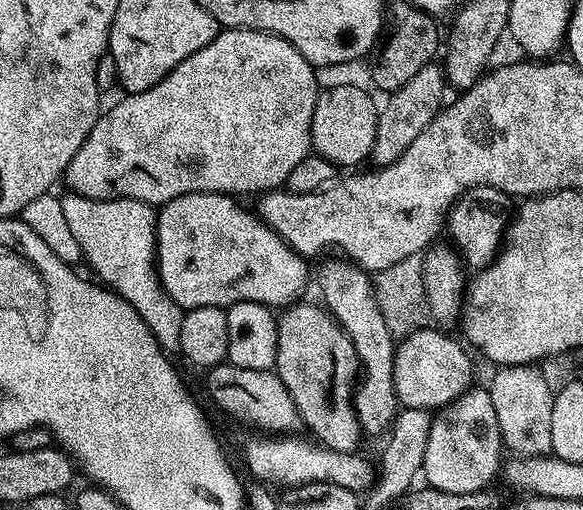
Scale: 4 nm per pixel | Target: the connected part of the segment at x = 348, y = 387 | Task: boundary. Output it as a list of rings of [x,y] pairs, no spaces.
[[[298,304],[283,308],[278,317],[278,350],[274,369],[284,387],[288,387],[288,395],[292,395],[295,414],[315,433],[313,436],[327,449],[353,453],[359,448],[360,434],[360,422],[352,400],[360,377],[356,347],[342,326],[317,304]]]

